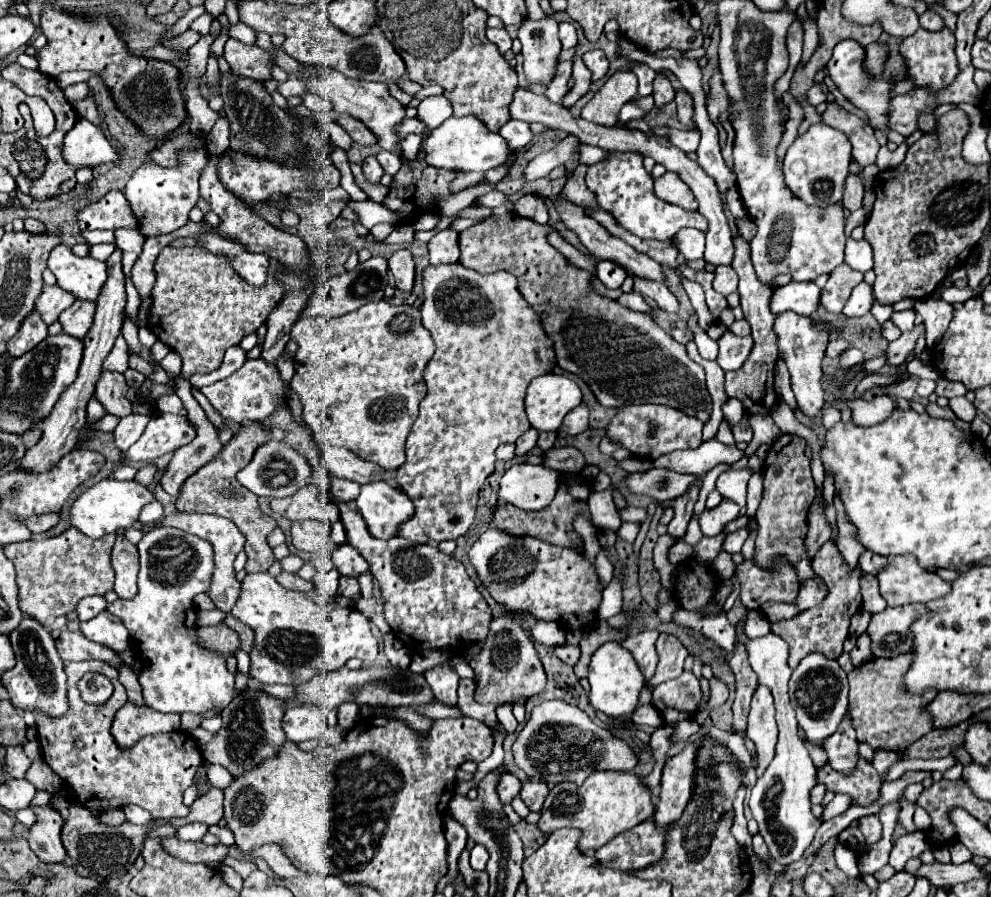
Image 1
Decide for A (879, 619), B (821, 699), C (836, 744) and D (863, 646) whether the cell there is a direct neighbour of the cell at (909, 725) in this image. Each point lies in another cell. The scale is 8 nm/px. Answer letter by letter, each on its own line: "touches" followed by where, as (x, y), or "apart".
A: touches (893, 656)
B: touches (848, 693)
C: touches (853, 728)
D: touches (863, 662)

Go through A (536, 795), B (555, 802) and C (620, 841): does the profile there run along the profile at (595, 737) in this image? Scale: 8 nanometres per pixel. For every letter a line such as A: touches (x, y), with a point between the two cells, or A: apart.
A: touches (541, 781)
B: touches (589, 775)
C: apart

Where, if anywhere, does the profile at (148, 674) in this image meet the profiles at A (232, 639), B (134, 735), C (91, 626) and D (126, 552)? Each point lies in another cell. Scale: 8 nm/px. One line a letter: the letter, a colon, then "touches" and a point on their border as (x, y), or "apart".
A: touches (207, 648)
B: touches (161, 711)
C: touches (123, 625)
D: touches (136, 577)

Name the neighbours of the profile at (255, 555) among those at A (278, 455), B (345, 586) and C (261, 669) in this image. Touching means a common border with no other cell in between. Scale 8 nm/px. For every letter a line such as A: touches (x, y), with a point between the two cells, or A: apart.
A: touches (245, 466)
B: apart
C: touches (257, 571)

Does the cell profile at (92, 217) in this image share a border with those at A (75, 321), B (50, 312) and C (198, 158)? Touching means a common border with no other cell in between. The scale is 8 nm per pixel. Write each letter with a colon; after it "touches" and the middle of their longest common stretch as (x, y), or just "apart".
A: apart
B: apart
C: touches (130, 208)

